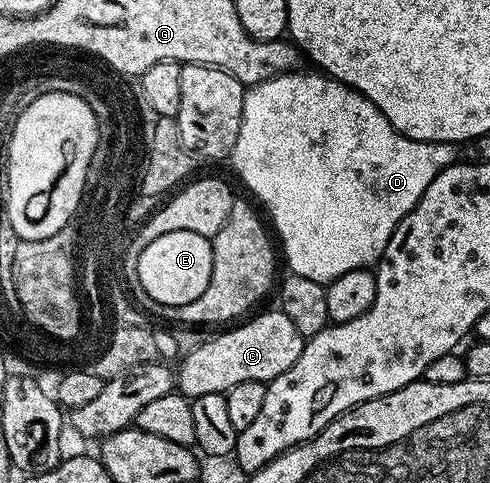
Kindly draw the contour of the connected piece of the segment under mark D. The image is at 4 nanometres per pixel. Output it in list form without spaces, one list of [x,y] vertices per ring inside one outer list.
[[[289,73],[286,75],[275,75],[272,79],[267,79],[266,81],[262,81],[261,83],[253,83],[251,86],[245,90],[244,93],[244,104],[242,105],[242,125],[238,129],[238,141],[234,146],[232,146],[232,154],[230,156],[230,162],[232,162],[232,167],[234,170],[240,174],[240,179],[245,183],[246,186],[249,187],[250,190],[253,191],[254,194],[257,195],[258,198],[264,202],[264,207],[268,210],[267,218],[270,220],[272,218],[271,226],[274,228],[276,226],[275,234],[278,236],[280,234],[280,239],[284,242],[284,251],[282,247],[282,259],[288,262],[287,270],[291,272],[291,274],[297,275],[298,277],[310,277],[310,281],[318,281],[322,284],[330,284],[335,281],[338,277],[342,277],[342,273],[350,273],[354,269],[362,269],[363,267],[371,268],[373,265],[379,264],[380,256],[383,255],[384,250],[386,249],[386,245],[390,241],[390,237],[394,233],[394,229],[398,229],[398,225],[404,220],[405,217],[409,215],[414,209],[414,205],[418,205],[418,201],[422,197],[422,193],[426,193],[426,189],[430,189],[430,181],[434,181],[434,177],[438,177],[438,173],[442,173],[442,169],[446,169],[447,167],[451,167],[453,163],[457,162],[458,155],[456,155],[456,151],[458,151],[457,144],[454,143],[435,143],[434,141],[414,141],[410,137],[406,137],[402,133],[398,133],[394,129],[394,125],[390,125],[390,121],[385,117],[376,108],[375,105],[371,103],[364,95],[360,95],[354,88],[348,87],[344,83],[340,83],[337,79],[331,78],[323,73],[315,73],[316,75],[300,75],[301,73]]]

